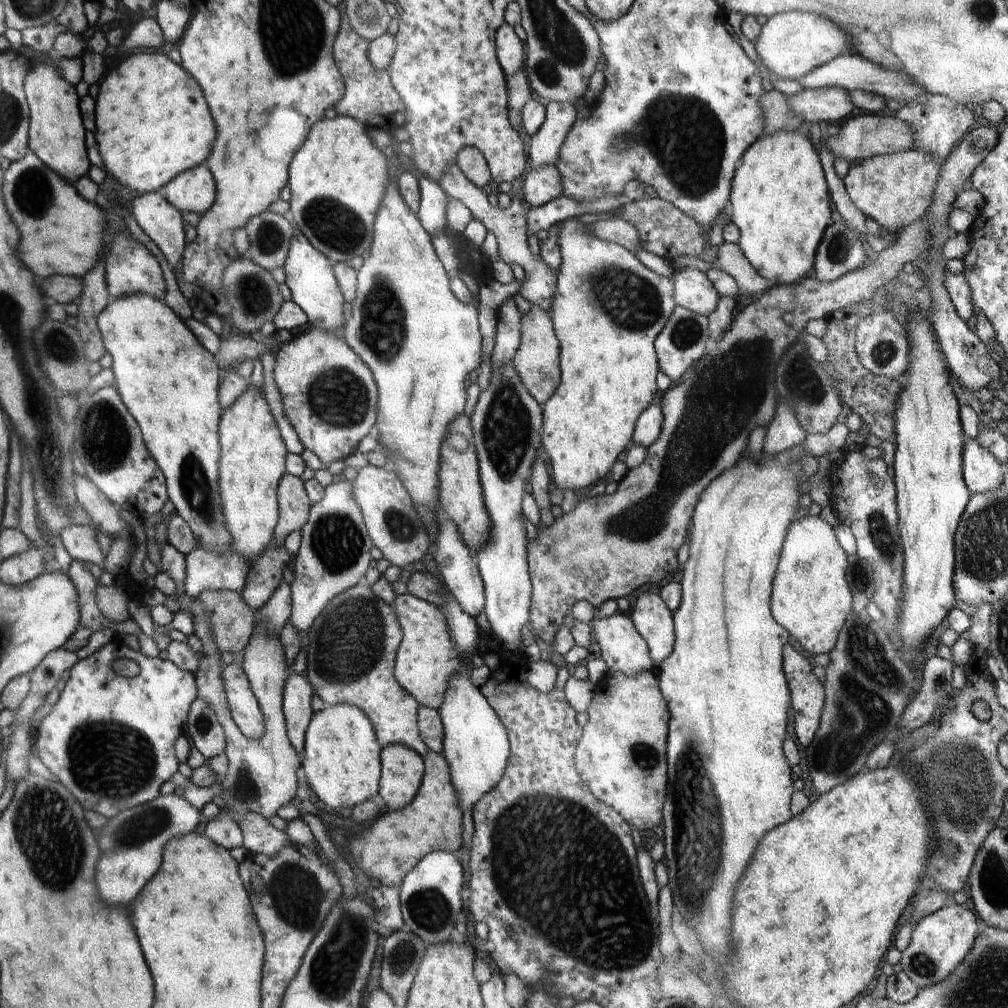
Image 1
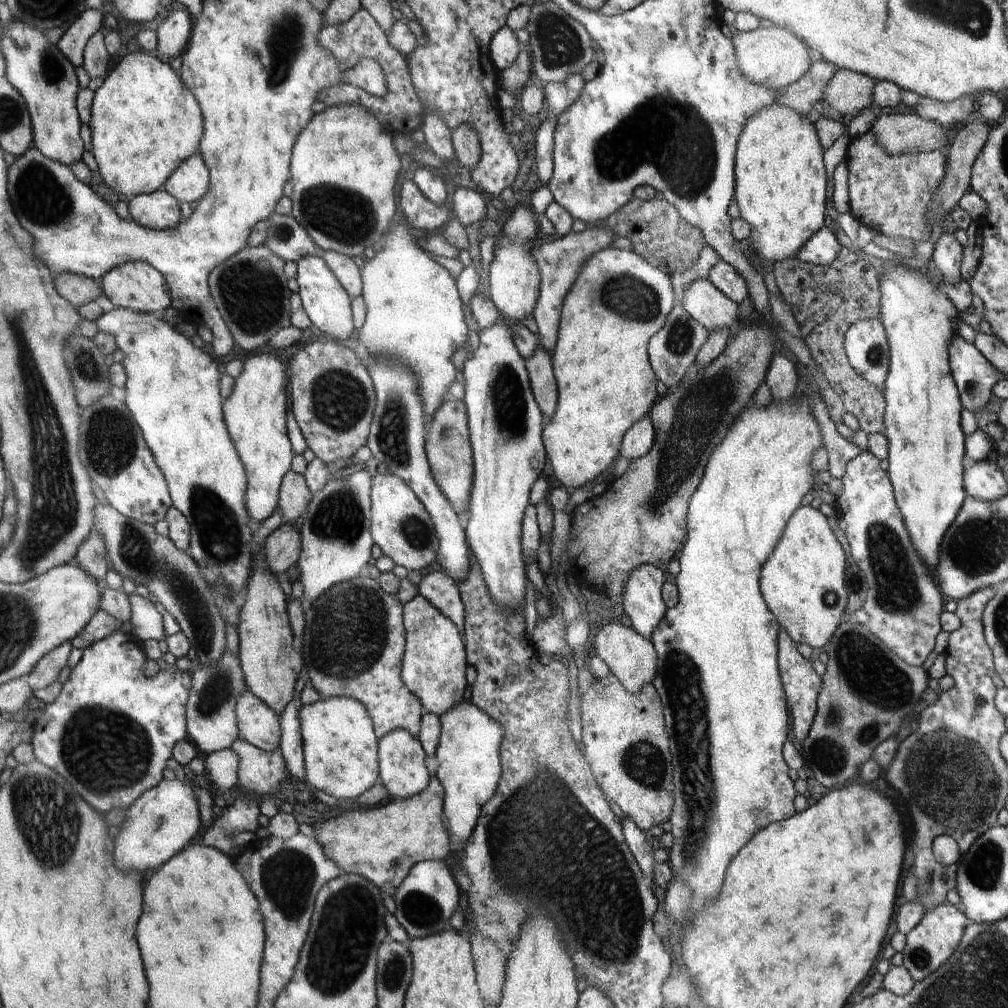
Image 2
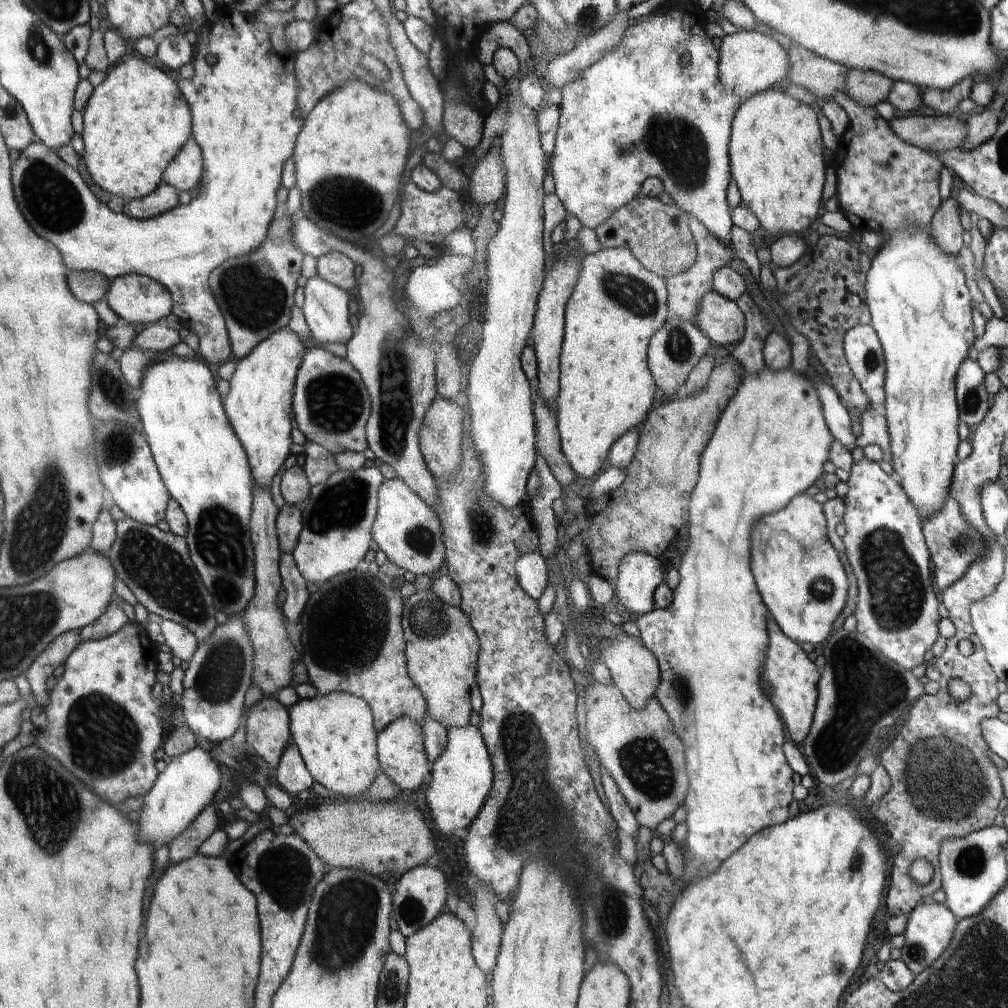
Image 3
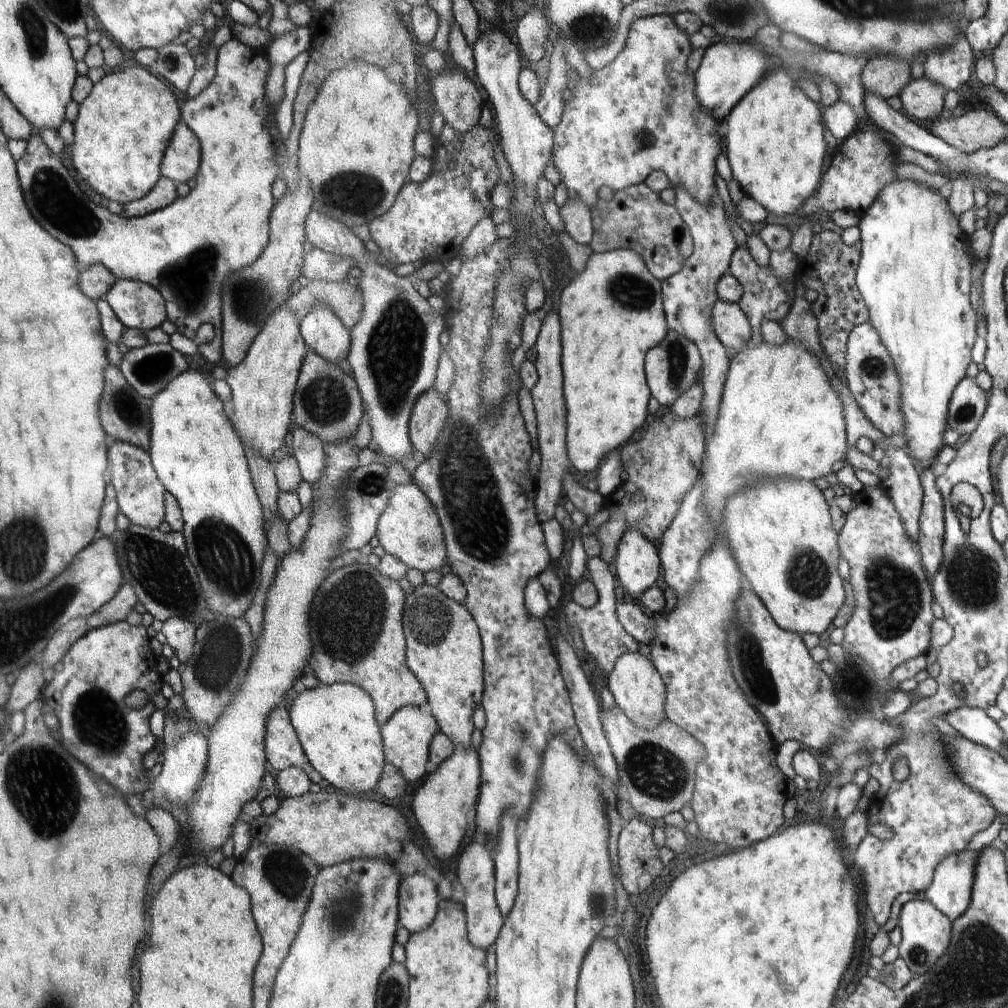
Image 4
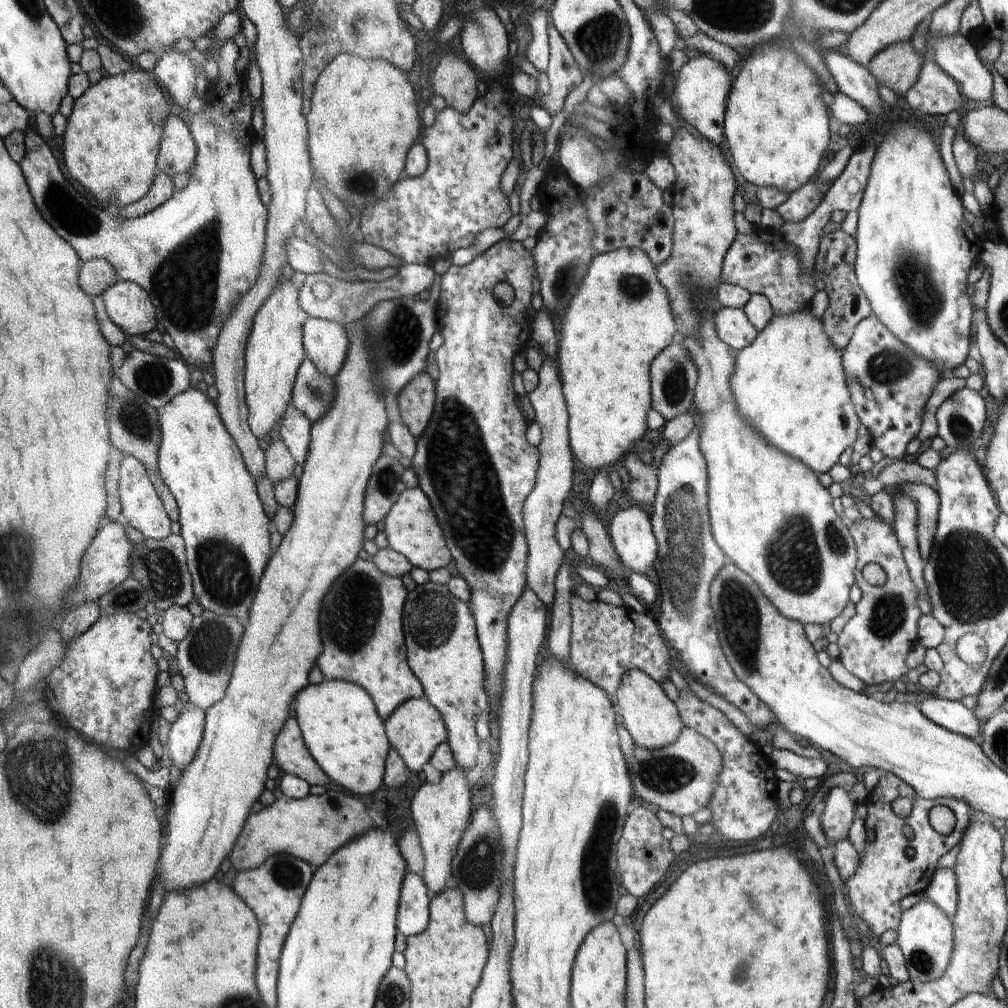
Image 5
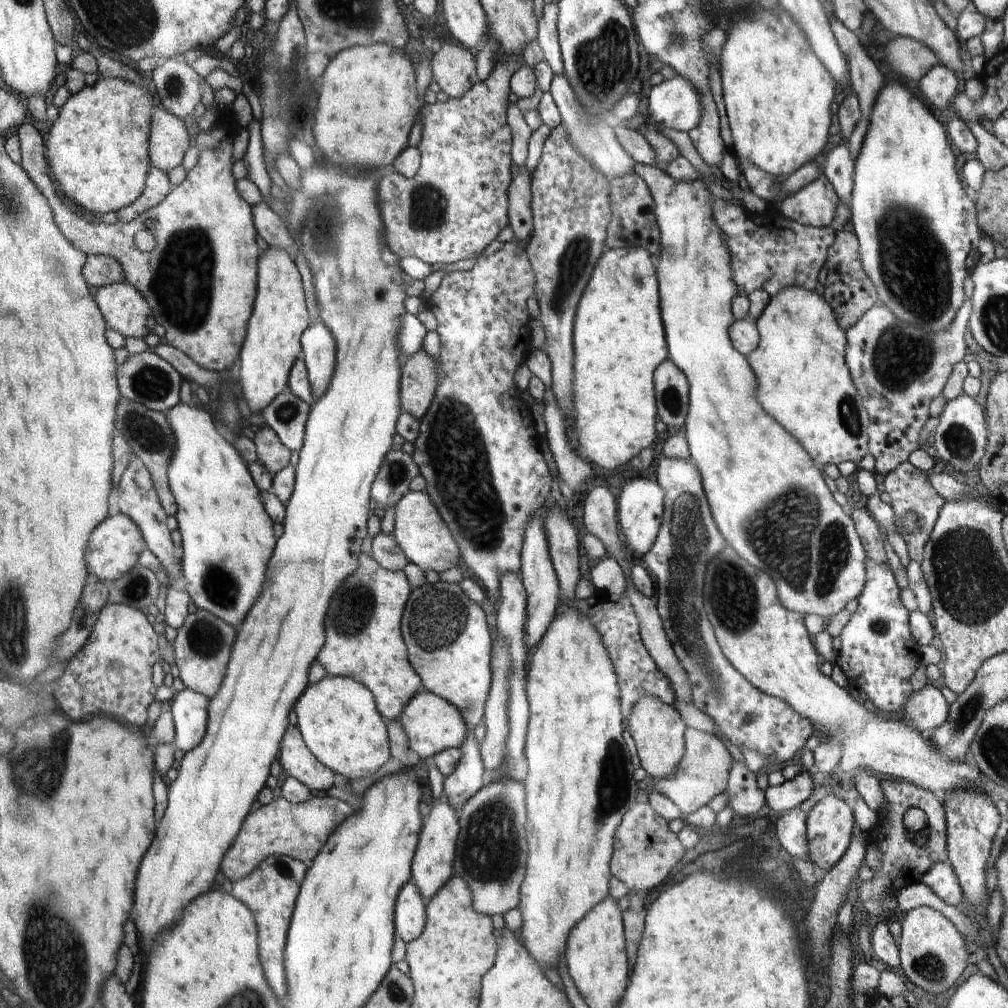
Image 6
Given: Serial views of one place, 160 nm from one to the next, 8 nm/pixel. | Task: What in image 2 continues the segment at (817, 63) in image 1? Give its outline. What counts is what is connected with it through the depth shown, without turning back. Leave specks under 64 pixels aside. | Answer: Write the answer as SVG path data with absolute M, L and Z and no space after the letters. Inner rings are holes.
M778 25L768 26L768 28L758 27L748 32L734 30L731 39L737 52L737 65L740 72L750 82L775 91L784 86L788 87L792 82L798 82L808 72L814 57L818 56L812 52L805 41L792 31Z

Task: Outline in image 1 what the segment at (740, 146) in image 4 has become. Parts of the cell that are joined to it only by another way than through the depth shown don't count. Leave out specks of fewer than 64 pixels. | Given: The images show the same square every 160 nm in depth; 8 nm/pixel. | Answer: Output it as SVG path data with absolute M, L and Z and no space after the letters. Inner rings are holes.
M779 130L761 135L745 152L741 166L737 168L730 206L728 215L740 231L737 245L760 276L768 279L771 285L796 283L802 277L809 276L813 268L814 253L828 227L832 210L818 152L808 136L798 130Z

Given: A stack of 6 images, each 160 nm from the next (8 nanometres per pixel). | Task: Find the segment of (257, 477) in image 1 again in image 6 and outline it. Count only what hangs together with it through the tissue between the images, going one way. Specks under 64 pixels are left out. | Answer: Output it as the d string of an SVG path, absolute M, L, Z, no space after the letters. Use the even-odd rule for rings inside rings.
M262 243L261 248L253 316L250 316L236 366L236 379L251 414L262 412L289 386L289 374L300 352L300 336L310 327L310 314L300 286L300 272L290 260L290 253L272 248L269 244Z

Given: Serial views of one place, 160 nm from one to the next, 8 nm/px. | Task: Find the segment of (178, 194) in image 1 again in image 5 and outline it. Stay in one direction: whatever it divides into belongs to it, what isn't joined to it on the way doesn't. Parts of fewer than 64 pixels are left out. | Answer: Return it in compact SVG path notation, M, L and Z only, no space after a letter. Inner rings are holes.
M169 114L157 156L158 172L174 176L186 173L188 168L192 170L192 164L197 160L197 143L190 131L178 116Z

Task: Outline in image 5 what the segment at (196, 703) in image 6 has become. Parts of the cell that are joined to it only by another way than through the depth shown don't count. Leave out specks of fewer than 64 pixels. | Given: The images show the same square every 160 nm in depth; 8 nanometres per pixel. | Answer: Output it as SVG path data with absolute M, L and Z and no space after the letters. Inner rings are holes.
M181 698L179 715L170 726L167 752L173 765L169 766L169 781L173 787L178 784L181 772L193 762L204 738L204 712L186 698Z

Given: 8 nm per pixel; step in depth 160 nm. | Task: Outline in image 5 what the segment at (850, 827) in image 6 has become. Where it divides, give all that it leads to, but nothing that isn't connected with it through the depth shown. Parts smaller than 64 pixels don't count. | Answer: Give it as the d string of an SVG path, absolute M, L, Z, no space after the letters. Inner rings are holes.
M841 787L832 788L824 801L825 810L819 816L820 826L829 844L836 844L848 836L848 830L856 817L855 804Z

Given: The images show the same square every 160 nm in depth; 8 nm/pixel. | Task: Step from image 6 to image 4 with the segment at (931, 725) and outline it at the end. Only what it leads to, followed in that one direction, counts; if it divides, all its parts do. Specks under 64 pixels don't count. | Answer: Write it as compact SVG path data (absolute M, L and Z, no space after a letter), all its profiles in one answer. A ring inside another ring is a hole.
M967 706L952 709L943 716L943 723L952 732L990 750L997 751L1003 743L1002 729L984 709Z

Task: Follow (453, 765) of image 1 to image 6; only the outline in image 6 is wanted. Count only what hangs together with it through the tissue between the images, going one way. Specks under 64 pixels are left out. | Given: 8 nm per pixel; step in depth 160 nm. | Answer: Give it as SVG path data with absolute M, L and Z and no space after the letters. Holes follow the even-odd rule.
M444 798L440 801L434 799L430 816L426 818L426 832L422 832L420 842L422 848L418 848L418 860L414 860L414 876L412 876L426 902L431 900L452 876L452 862L457 858L456 844L460 830L460 816L453 806Z

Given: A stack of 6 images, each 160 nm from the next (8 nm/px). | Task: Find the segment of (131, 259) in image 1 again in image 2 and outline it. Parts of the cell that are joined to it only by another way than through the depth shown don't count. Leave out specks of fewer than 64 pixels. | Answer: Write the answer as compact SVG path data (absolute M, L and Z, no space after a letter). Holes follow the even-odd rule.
M146 261L124 263L102 277L103 294L116 308L158 315L158 310L166 310L170 304L173 304L173 300L170 300L169 284L166 284L166 281L162 273Z

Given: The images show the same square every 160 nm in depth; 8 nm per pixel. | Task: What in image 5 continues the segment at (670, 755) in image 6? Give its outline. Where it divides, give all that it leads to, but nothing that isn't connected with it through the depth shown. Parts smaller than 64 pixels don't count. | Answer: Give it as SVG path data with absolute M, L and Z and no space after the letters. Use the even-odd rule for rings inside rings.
M635 669L623 677L622 688L613 694L622 715L622 726L628 730L636 747L654 751L676 743L683 728L681 713L677 705L669 699L669 695L660 683L648 676L644 671Z

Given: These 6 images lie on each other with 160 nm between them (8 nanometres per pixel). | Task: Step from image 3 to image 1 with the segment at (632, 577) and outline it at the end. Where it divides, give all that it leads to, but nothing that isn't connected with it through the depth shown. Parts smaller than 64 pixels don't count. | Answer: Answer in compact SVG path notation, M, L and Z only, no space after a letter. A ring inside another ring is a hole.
M640 593L628 613L637 631L646 640L655 668L666 660L675 641L673 610L660 594Z

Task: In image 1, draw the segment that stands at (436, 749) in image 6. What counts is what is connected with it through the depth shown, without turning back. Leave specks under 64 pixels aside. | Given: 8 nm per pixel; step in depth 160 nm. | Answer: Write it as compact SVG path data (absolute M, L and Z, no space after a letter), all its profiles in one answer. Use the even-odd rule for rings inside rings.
M389 744L381 751L380 798L390 811L400 810L416 798L423 782L424 762L408 745Z

